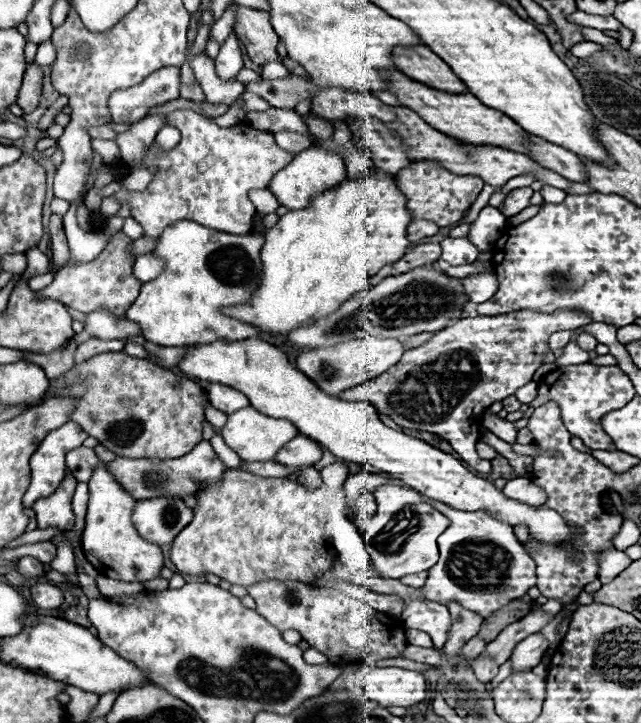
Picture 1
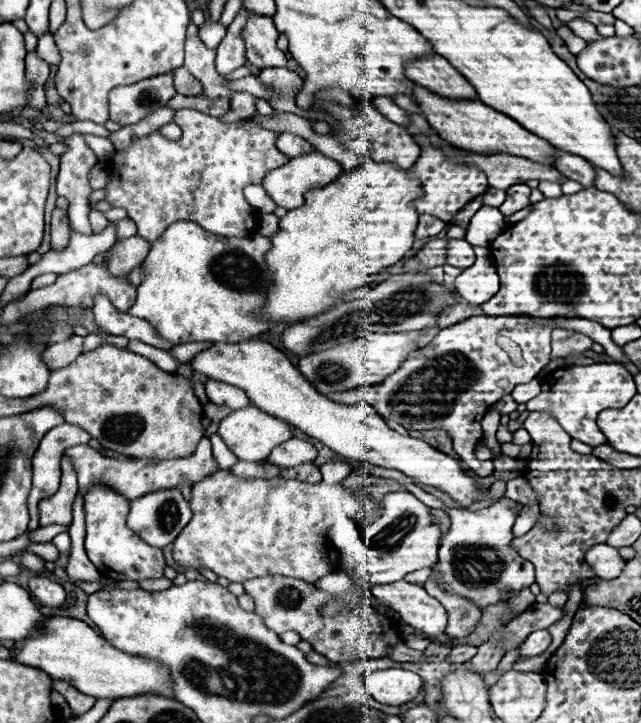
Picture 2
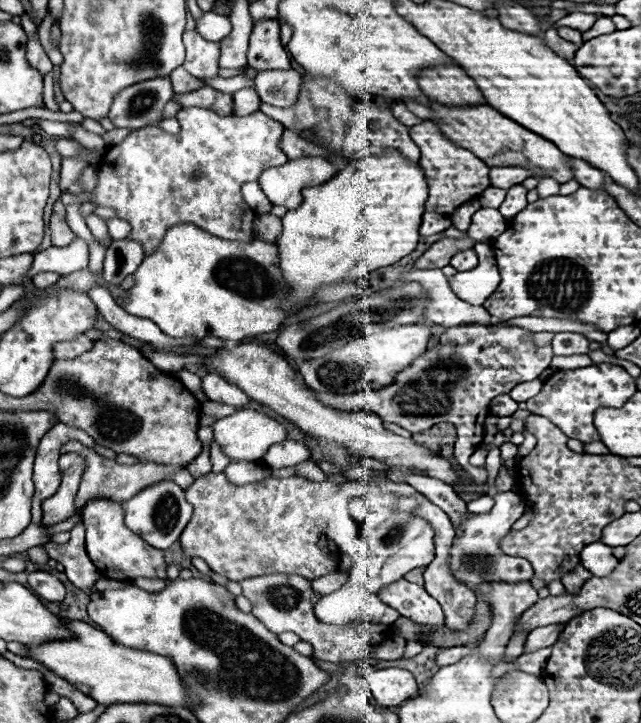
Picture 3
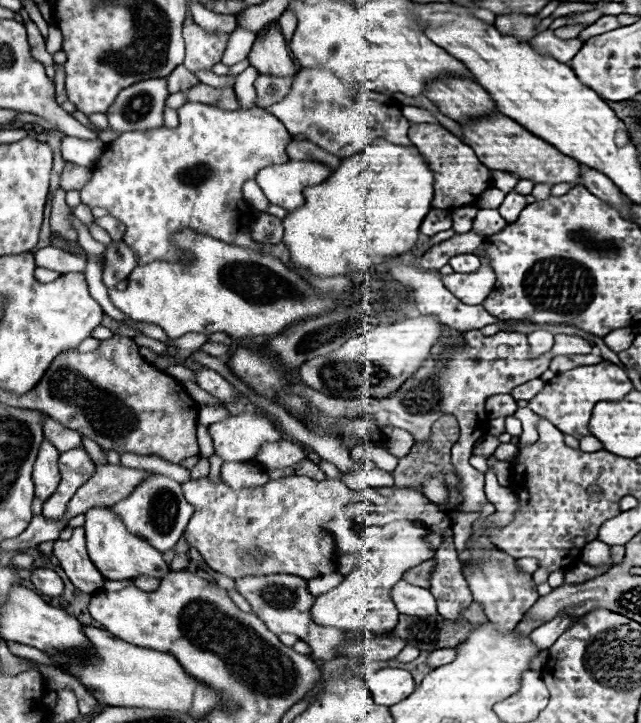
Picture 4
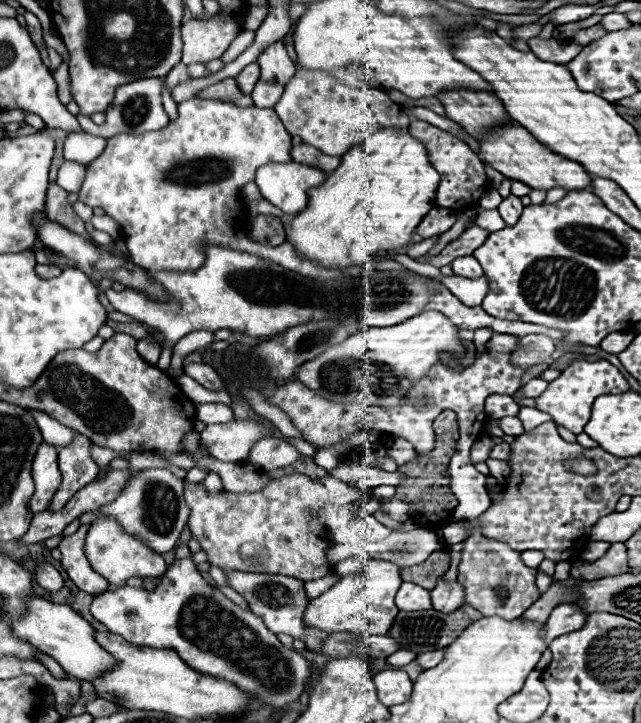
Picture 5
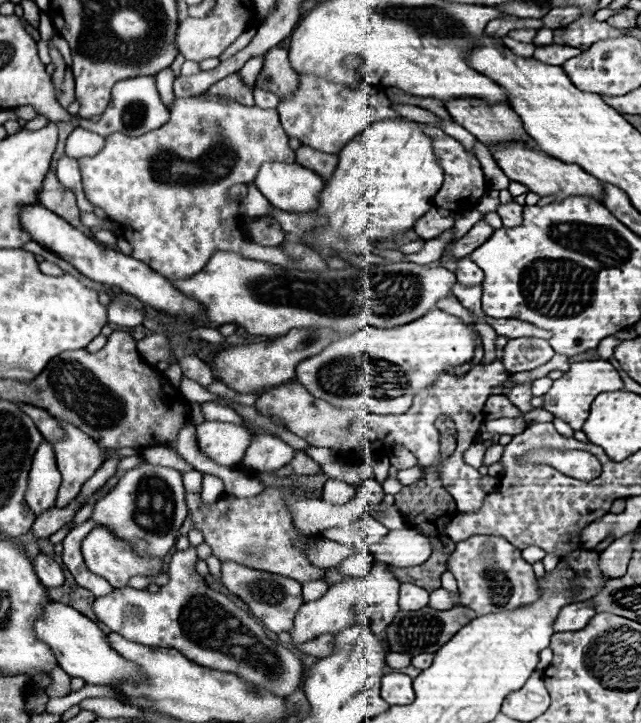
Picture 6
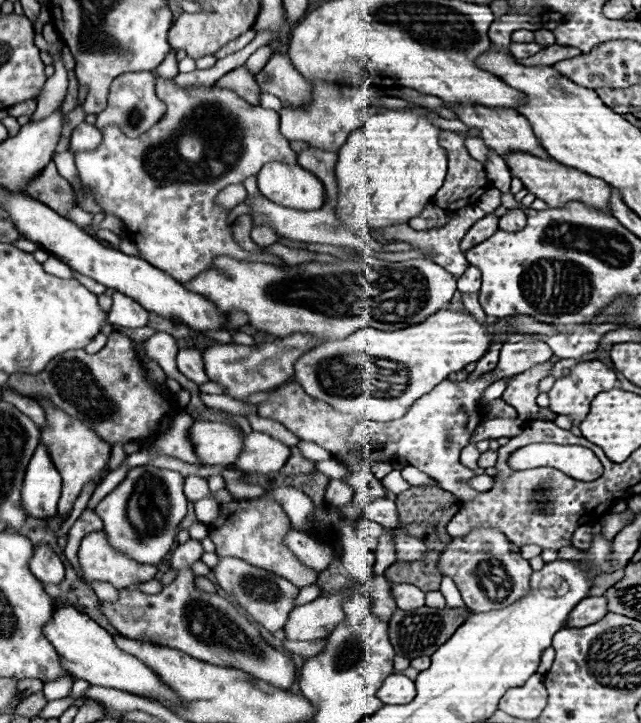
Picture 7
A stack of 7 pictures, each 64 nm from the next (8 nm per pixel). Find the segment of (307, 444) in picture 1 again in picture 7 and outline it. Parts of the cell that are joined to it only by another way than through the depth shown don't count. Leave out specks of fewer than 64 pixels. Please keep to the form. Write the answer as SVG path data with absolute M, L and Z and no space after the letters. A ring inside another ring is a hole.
M252 432L244 440L244 450L238 456L234 468L246 474L270 474L278 472L290 458L290 448L280 440L274 440L262 432Z

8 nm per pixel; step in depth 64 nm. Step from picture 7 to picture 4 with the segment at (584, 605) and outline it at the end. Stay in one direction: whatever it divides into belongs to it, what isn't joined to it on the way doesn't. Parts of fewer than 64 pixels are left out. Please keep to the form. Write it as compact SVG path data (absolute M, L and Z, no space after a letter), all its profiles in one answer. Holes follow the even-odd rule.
M556 616L556 618L550 620L548 624L538 626L538 628L530 634L530 638L532 638L532 642L536 642L536 646L540 646L540 648L550 648L552 642L556 642L556 638L558 638L568 626L572 626L572 622L576 622L576 618Z

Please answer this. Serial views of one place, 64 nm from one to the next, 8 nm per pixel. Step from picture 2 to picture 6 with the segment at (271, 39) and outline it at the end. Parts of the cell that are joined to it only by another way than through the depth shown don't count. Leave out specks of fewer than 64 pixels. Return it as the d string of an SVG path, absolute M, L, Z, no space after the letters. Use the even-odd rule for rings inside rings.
M270 48L264 56L262 72L256 80L258 88L276 92L280 98L288 96L298 86L298 72L290 66L288 52L284 48Z

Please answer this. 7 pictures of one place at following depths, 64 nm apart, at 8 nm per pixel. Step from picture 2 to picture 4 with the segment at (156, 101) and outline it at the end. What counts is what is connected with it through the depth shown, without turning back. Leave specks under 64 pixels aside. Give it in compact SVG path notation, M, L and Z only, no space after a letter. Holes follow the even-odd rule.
M142 80L124 88L108 110L110 128L118 132L160 128L168 94L166 80Z

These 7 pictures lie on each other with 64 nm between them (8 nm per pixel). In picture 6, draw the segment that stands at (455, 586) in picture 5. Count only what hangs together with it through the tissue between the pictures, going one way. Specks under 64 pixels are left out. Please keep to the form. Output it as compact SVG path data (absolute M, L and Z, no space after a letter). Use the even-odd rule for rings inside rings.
M438 588L438 590L430 592L430 606L434 610L448 610L448 608L452 608L456 604L454 604L454 598L452 598L452 594L448 590Z

